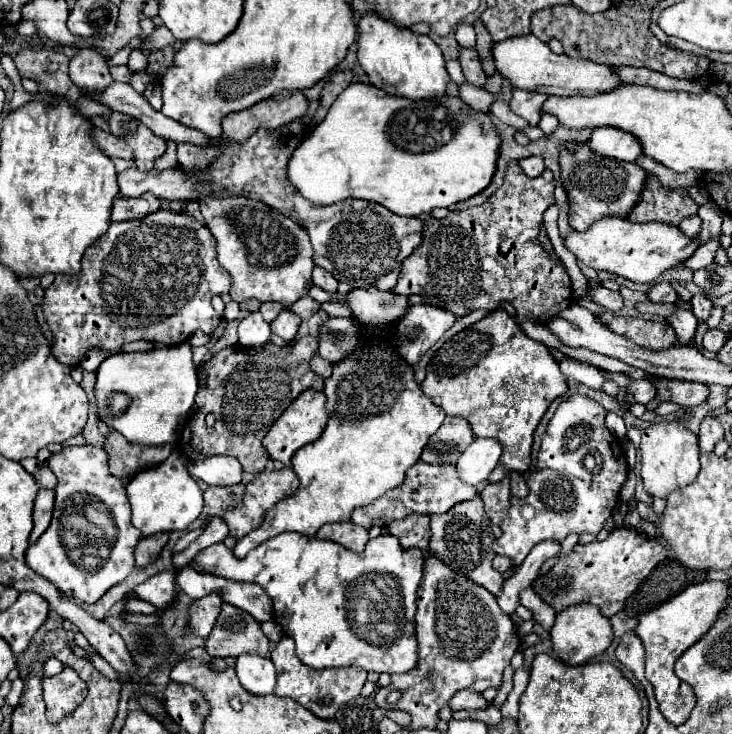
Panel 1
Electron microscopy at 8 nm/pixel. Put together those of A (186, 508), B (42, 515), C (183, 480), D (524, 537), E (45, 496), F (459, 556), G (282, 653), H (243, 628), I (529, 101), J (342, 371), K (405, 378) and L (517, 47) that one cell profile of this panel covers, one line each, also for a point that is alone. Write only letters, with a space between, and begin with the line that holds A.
A C
B E
D
F
G
H
I
J K
L

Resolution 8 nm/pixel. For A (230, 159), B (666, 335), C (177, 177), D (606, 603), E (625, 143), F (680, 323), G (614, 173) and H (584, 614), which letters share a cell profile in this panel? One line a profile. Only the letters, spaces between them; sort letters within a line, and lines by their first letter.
A C
B
D
E
F
G
H

